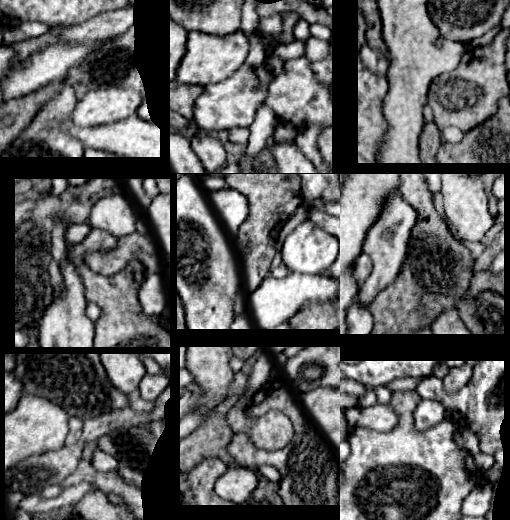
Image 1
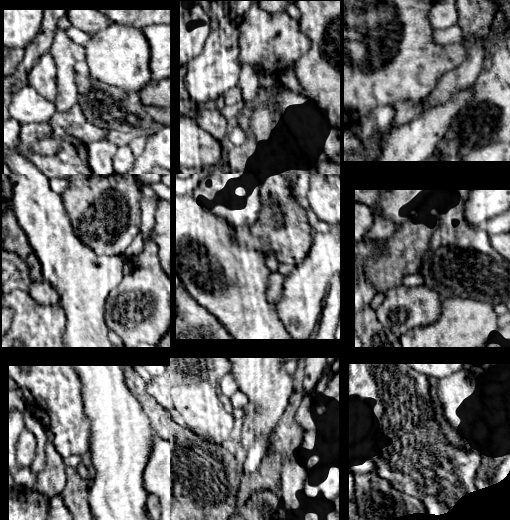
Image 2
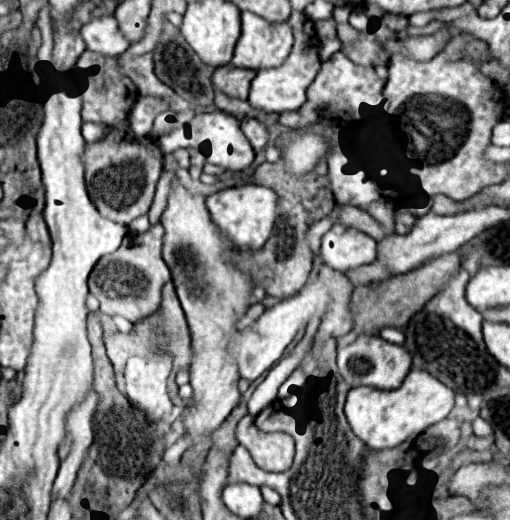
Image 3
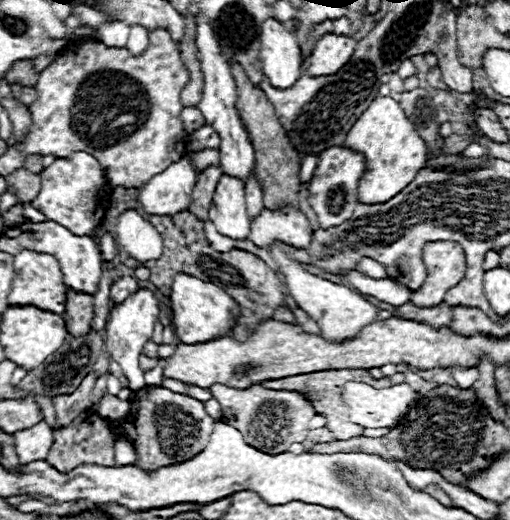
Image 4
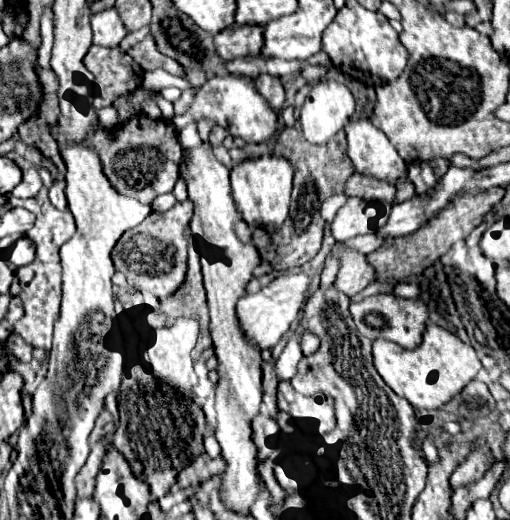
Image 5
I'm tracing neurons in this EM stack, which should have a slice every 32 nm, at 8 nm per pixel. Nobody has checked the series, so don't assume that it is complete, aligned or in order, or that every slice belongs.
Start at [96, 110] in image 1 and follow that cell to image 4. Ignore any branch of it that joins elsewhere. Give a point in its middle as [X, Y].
[282, 55]

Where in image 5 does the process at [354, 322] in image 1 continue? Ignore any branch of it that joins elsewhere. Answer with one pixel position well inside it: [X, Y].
[87, 513]

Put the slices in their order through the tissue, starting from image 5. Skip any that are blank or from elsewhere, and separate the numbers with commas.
5, 4, 3, 2, 1

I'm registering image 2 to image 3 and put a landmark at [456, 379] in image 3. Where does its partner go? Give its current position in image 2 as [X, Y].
[487, 293]

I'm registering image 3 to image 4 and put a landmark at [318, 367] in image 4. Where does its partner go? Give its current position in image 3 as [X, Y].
[192, 329]

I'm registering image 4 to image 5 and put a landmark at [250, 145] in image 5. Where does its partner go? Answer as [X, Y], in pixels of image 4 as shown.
[161, 318]

